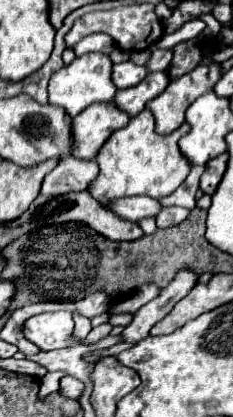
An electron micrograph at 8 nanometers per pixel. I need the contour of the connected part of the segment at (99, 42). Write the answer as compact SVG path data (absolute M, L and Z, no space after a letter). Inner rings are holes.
M100 32L100 34L90 34L84 40L80 40L74 46L74 52L76 52L76 56L82 56L84 52L104 52L104 54L110 54L114 48L116 48L116 42L112 40L112 36Z

